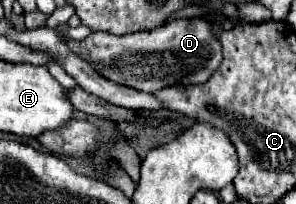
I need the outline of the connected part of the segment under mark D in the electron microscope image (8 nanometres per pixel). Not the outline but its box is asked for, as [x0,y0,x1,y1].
[66,17,222,93]

